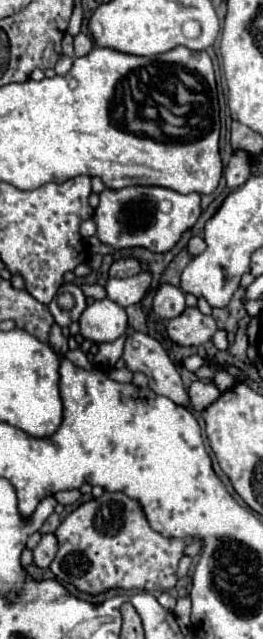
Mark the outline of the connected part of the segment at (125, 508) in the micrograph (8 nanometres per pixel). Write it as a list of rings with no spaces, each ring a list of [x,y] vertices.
[[[104,492],[100,498],[84,502],[64,518],[54,536],[58,538],[58,554],[50,564],[54,578],[86,594],[106,590],[166,592],[176,586],[176,568],[186,546],[186,540],[170,540],[154,532],[140,504],[122,492]]]

